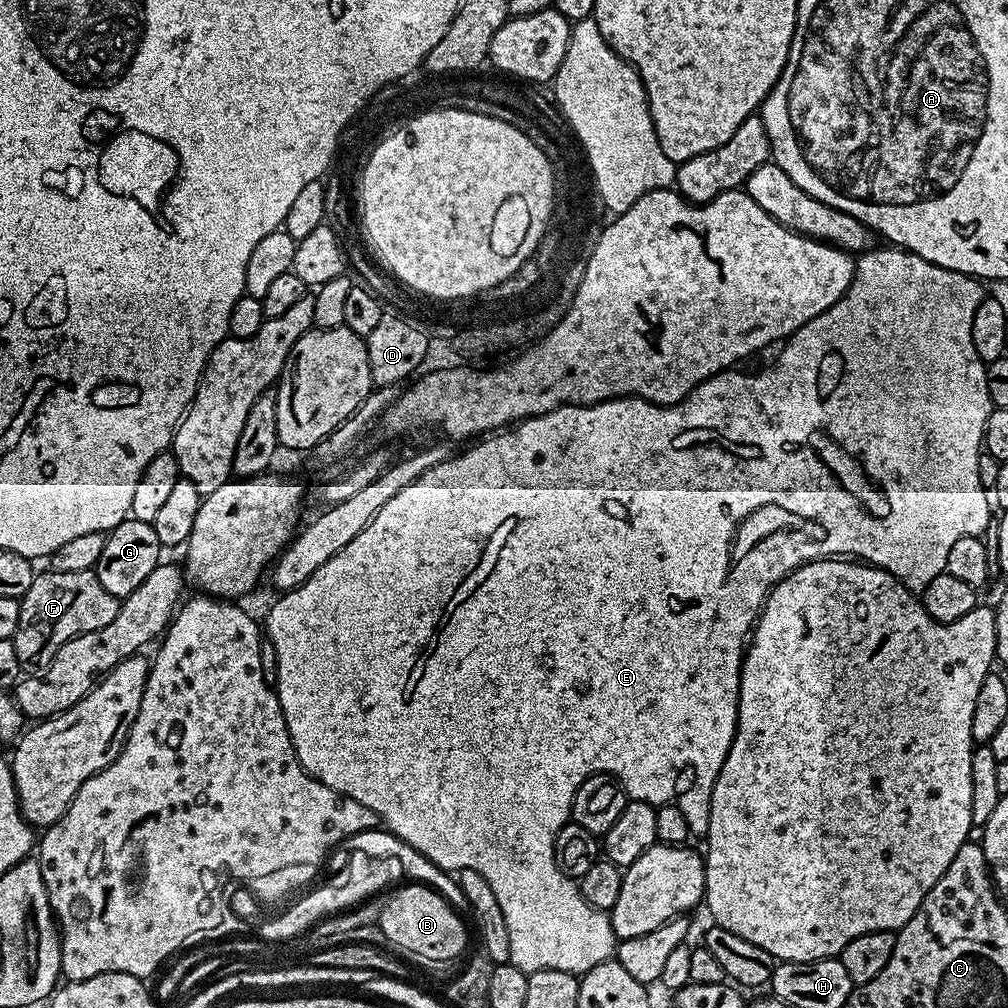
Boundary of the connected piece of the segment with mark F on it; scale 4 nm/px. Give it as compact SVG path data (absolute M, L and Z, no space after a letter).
M51 570L37 571L33 581L30 582L30 588L19 598L19 601L21 613L18 617L17 632L13 634L11 641L21 673L29 676L43 676L52 659L58 654L58 650L62 650L62 646L66 646L66 642L70 642L78 634L86 634L90 630L102 630L102 626L110 626L121 605L117 596L110 594L106 586L98 582L95 571L78 574L62 574Z

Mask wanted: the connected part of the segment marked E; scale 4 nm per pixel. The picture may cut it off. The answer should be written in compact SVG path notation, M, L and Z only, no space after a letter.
M895 246L883 247L862 251L855 257L856 269L843 298L834 302L830 310L818 314L818 318L806 322L806 326L802 326L783 341L781 348L784 349L777 354L776 364L770 365L765 372L756 372L753 376L747 376L741 370L719 372L717 376L711 376L706 382L702 382L685 400L679 400L676 404L651 404L649 400L641 400L639 396L623 396L601 404L563 404L541 416L521 420L507 430L497 431L468 446L473 448L466 449L461 456L453 454L446 462L434 466L434 470L426 470L426 474L422 474L418 482L410 482L410 486L406 486L406 490L402 490L402 494L394 498L392 504L385 506L384 511L378 514L374 522L370 522L366 530L362 530L358 538L354 538L354 542L349 542L343 550L338 550L338 554L334 554L334 558L330 558L326 566L314 570L310 578L302 582L302 586L291 588L279 597L281 600L273 602L272 609L268 612L266 640L267 643L268 640L272 643L272 652L276 655L274 687L301 766L315 780L330 786L330 790L338 790L338 794L346 794L362 802L362 806L377 812L383 827L393 836L406 841L413 853L420 855L421 852L438 867L449 868L449 873L452 874L463 868L478 870L478 874L482 874L482 878L490 882L490 890L494 890L494 898L498 898L498 906L502 906L502 918L506 918L506 930L510 938L510 963L518 966L518 970L529 974L542 970L583 974L594 966L613 959L618 941L612 929L611 915L590 906L590 902L586 902L586 898L578 894L575 879L556 880L556 835L564 824L569 823L574 794L578 786L586 782L586 778L607 774L620 781L629 800L645 800L653 806L676 804L678 810L686 814L692 836L707 837L714 782L726 762L732 739L736 736L736 707L740 704L740 666L744 663L746 641L760 618L764 599L772 593L773 587L779 587L792 579L792 576L796 576L796 573L815 564L848 564L855 568L872 569L872 572L885 571L892 576L895 572L908 572L908 580L914 580L914 584L904 582L903 586L913 594L923 594L926 586L930 586L930 582L934 582L938 574L945 572L946 558L958 538L983 537L987 528L989 531L994 520L994 508L990 503L989 489L984 488L978 478L978 458L984 446L984 427L994 405L988 396L987 367L978 358L978 350L974 350L974 338L970 338L970 322L974 322L974 310L978 310L978 306L986 299L985 285L975 276L934 266L926 262L926 258L913 252L905 252Z

